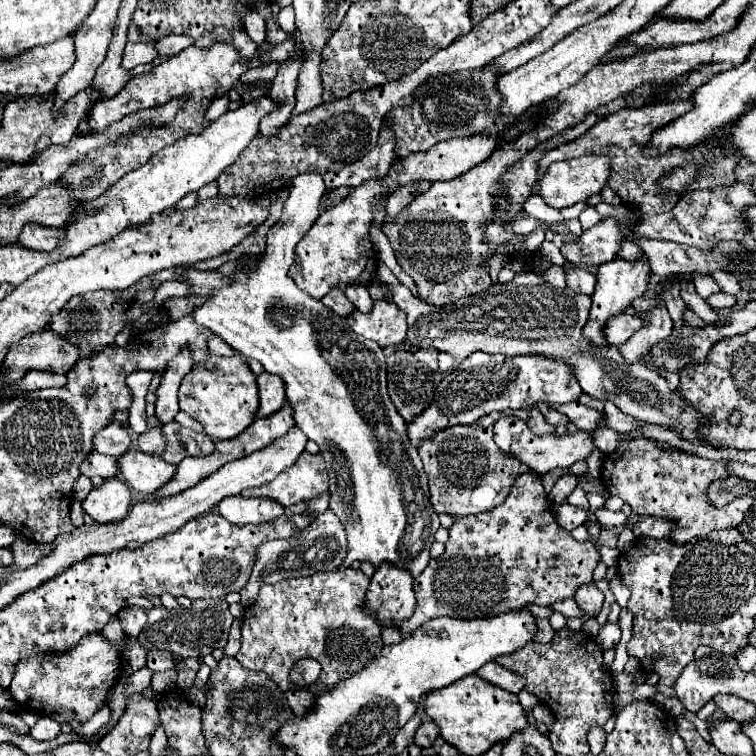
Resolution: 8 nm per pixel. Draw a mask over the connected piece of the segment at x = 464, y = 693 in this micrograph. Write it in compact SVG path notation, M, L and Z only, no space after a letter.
M477 673L455 681L455 685L447 685L447 689L435 689L433 693L427 693L423 709L425 715L439 725L441 737L465 755L481 755L497 741L507 741L511 733L529 725L517 695L487 683Z

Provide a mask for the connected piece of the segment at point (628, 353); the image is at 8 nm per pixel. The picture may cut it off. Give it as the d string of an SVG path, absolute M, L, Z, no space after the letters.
M655 307L653 311L649 311L645 325L631 339L617 345L625 365L643 363L645 353L649 353L649 349L653 345L657 345L659 341L669 337L671 329L673 329L673 321L671 321L665 307Z

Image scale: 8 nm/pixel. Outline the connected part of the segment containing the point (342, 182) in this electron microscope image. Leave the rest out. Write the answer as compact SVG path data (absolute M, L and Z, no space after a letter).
M389 125L381 127L377 145L359 161L343 167L340 171L325 173L325 185L329 189L340 186L357 187L369 179L385 179L391 165L395 163L395 133Z

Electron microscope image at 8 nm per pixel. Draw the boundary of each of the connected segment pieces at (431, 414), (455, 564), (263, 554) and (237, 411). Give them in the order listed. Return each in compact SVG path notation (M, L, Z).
M475 351L459 365L459 369L445 375L441 383L443 385L437 387L439 397L435 397L427 411L423 411L419 417L415 417L415 421L411 421L411 425L407 425L407 435L411 435L411 443L415 447L419 447L419 441L423 437L429 437L439 429L459 423L475 423L479 417L491 411L533 407L539 401L545 401L549 405L563 405L577 401L583 393L579 381L573 375L573 369L567 363L545 355L499 357Z
M523 473L501 505L479 515L455 519L445 553L431 559L415 579L415 613L401 623L399 631L407 637L419 625L443 615L475 619L493 617L531 603L553 605L573 597L581 585L589 583L597 561L599 553L593 543L577 543L569 531L557 525L541 477Z
M327 509L323 515L317 515L315 521L307 529L303 529L303 533L299 533L297 537L265 541L257 547L251 579L247 583L247 589L241 591L241 605L243 607L253 605L259 587L265 583L279 583L291 577L309 577L309 573L315 571L333 571L343 561L345 553L347 553L347 531L339 521L339 517L331 509Z
M211 355L209 359L196 363L191 373L187 373L179 387L179 407L181 411L189 413L195 421L199 421L209 437L217 439L233 439L237 437L247 425L251 425L255 417L255 409L259 407L259 395L257 395L257 383L255 375L246 360L238 357L221 357Z

